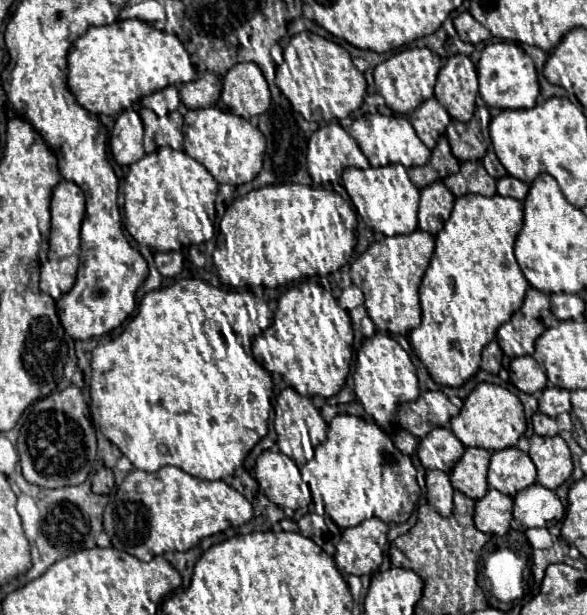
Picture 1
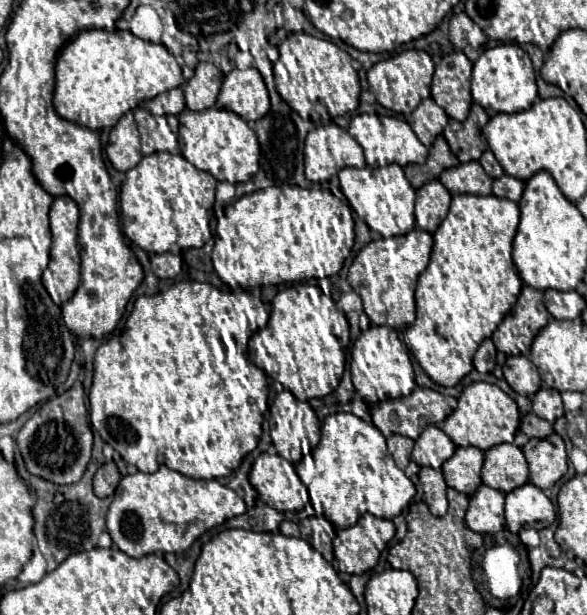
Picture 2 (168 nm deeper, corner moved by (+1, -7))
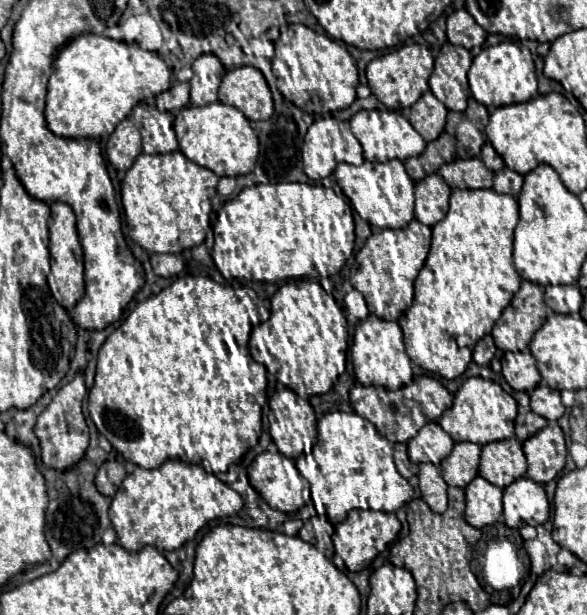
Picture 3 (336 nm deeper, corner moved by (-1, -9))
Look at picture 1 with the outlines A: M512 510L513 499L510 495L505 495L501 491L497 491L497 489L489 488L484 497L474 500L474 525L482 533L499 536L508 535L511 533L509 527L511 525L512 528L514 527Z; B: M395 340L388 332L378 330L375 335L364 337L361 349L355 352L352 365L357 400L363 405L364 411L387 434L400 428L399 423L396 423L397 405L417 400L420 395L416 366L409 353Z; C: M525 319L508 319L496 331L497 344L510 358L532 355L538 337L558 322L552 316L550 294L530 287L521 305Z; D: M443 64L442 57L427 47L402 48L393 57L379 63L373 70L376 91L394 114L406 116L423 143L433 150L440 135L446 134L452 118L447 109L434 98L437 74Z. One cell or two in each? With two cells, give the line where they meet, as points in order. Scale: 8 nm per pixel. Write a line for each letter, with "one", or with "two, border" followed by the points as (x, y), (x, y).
A: one
B: one
C: one
D: two, border (433, 97), (431, 96), (424, 100), (407, 117)

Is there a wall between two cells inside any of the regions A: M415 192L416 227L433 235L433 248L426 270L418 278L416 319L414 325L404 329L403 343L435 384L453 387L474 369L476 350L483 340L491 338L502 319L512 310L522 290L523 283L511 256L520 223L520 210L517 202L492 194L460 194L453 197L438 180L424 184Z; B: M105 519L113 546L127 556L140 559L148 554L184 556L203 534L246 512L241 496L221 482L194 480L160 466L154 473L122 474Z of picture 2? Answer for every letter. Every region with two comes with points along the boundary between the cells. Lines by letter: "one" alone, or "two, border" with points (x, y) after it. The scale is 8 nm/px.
A: two, border (452, 196), (447, 214), (433, 232), (433, 235)
B: one

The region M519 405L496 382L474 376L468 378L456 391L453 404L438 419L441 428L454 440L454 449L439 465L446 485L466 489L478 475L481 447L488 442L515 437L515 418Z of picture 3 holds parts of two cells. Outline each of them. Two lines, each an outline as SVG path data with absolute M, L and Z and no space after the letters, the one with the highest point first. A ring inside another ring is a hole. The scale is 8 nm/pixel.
M474 376L468 378L456 391L453 404L442 412L438 419L441 428L448 432L455 442L472 442L482 447L488 442L515 437L515 418L519 405L508 392L496 382Z
M455 442L454 449L439 465L446 485L466 489L478 475L481 447L472 442Z

